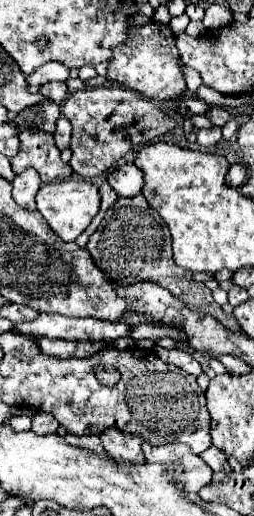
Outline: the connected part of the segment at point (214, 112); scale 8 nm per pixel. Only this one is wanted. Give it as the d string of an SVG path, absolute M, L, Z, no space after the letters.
M209 106L205 116L213 122L213 126L219 126L219 128L221 128L221 126L225 126L227 120L229 120L229 110L227 110L227 108L221 108L221 106Z

